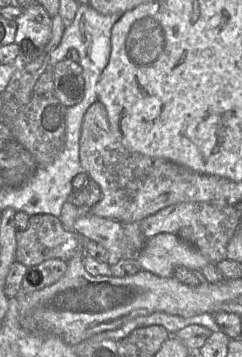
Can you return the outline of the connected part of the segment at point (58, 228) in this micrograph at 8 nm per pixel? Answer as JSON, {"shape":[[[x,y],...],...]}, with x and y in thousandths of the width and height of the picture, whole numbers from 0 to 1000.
{"shape":[[[132,602],[116,636],[70,650],[66,731],[112,748],[231,723],[281,734],[326,703],[335,675],[318,650],[260,636],[244,608]]]}

